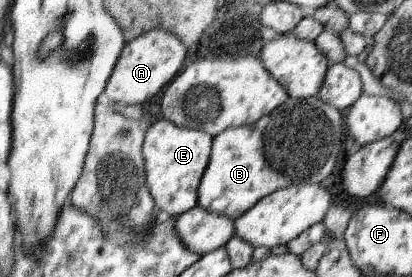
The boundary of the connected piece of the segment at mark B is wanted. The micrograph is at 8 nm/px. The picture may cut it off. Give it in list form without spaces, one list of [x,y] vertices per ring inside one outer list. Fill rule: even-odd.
[[[318,96],[303,100],[289,97],[255,124],[226,128],[213,137],[209,162],[197,192],[197,205],[234,221],[276,190],[297,183],[318,184],[341,164],[345,136],[343,112]]]

